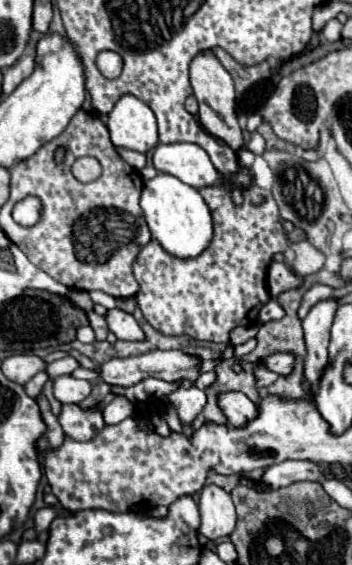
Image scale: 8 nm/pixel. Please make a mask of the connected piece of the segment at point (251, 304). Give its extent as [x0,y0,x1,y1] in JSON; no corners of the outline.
[133,183,287,343]

